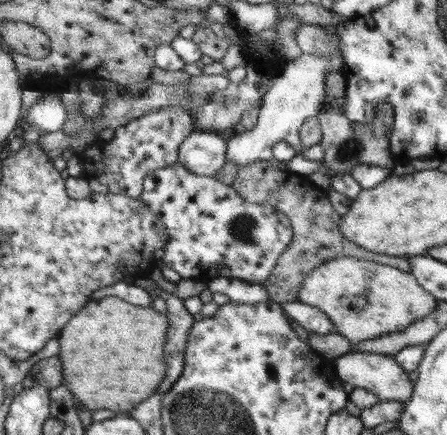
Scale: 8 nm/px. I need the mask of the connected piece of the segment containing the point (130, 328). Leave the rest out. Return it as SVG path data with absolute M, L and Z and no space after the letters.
M117 297L89 301L85 308L64 326L61 336L57 339L58 357L62 364L62 384L91 411L109 409L117 414L127 413L139 402L149 398L159 386L159 382L165 378L163 346L168 326L166 315L151 306L135 306Z

